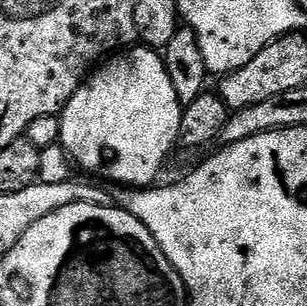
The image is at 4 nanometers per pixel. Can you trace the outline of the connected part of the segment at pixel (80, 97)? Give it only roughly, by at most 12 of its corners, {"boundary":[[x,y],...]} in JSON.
{"boundary":[[164,58],[102,62],[59,116],[80,170],[158,182],[183,104]]}

